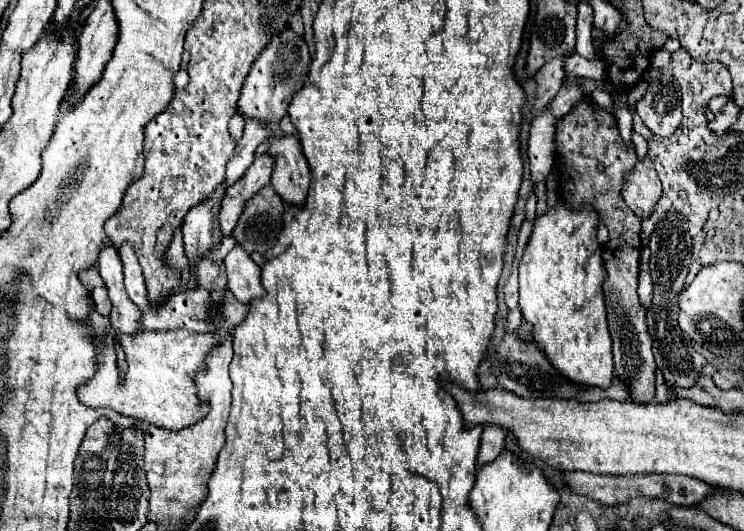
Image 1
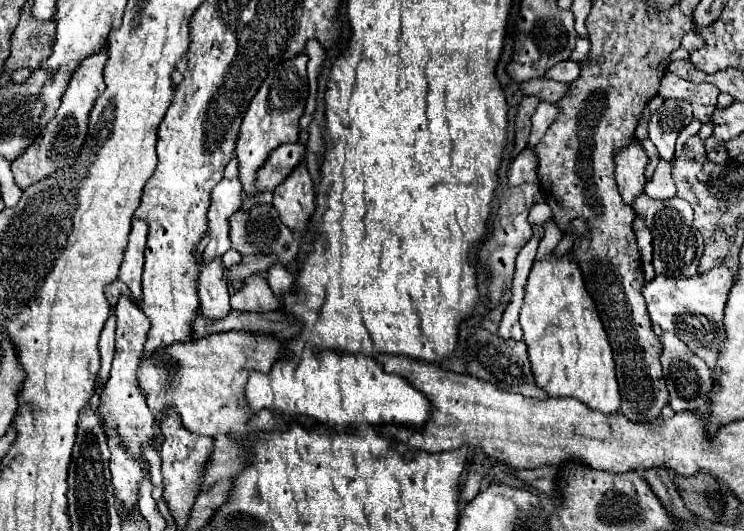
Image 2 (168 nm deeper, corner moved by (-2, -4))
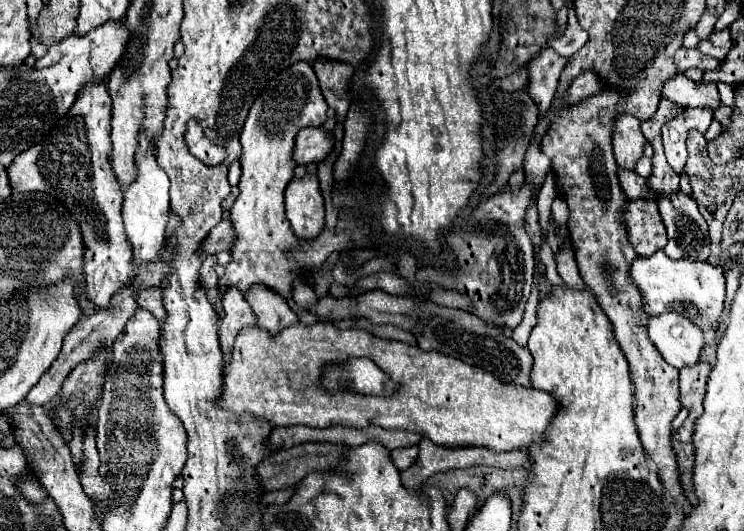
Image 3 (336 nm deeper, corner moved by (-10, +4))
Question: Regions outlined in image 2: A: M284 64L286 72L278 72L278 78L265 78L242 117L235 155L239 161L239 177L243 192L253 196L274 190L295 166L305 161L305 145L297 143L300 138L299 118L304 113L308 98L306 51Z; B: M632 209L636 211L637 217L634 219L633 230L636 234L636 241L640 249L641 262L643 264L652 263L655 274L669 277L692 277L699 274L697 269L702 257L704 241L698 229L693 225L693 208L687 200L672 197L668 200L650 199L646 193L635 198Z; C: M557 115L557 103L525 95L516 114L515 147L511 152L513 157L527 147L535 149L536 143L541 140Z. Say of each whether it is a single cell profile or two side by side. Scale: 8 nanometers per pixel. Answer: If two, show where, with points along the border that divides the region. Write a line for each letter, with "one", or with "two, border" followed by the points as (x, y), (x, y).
A: two, border (296, 143), (281, 143), (267, 156), (255, 172), (255, 193)
B: two, border (637, 217), (641, 216), (644, 219), (645, 225), (650, 230), (652, 237), (652, 262)
C: two, border (540, 100), (531, 115), (527, 146)

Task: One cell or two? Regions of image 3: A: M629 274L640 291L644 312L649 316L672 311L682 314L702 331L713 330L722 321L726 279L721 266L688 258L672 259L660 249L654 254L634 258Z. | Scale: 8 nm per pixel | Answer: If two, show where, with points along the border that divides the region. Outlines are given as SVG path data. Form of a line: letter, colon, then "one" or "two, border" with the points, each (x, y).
A: one

